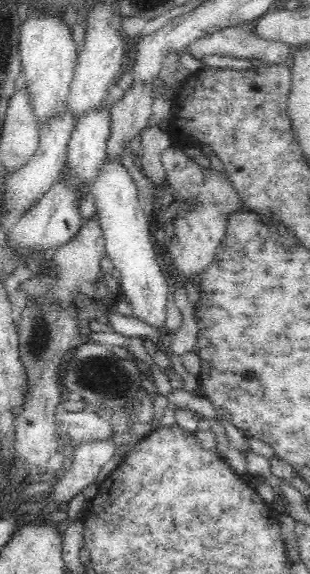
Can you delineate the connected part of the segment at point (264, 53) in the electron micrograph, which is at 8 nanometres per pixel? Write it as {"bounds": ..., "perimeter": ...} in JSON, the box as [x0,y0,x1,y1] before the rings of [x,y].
{"bounds":[187,22,294,65],"perimeter":[[[243,22],[235,27],[225,28],[215,33],[207,34],[196,39],[187,46],[189,54],[202,61],[207,56],[221,56],[231,58],[252,58],[271,65],[290,65],[294,49],[281,41],[267,41],[253,32],[253,22]]]}

